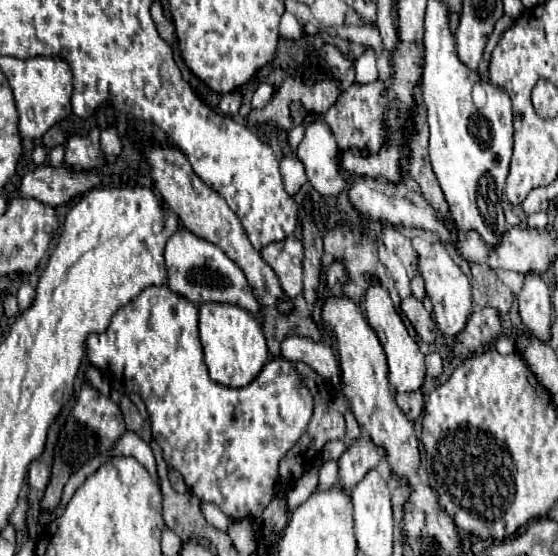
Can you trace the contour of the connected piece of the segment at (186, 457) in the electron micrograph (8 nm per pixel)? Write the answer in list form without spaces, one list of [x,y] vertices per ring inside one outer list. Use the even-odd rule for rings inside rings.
[[[149,286],[145,288],[137,298],[133,298],[129,304],[121,306],[113,318],[111,318],[111,324],[109,328],[103,332],[103,334],[91,334],[87,338],[87,356],[91,360],[91,364],[95,368],[105,368],[107,362],[123,362],[123,376],[125,376],[125,382],[129,384],[129,388],[133,392],[137,392],[141,396],[141,400],[145,402],[147,406],[147,412],[149,412],[149,418],[151,418],[151,428],[153,428],[153,438],[155,442],[161,446],[163,450],[163,460],[167,462],[167,466],[175,468],[187,488],[199,496],[201,502],[211,502],[211,504],[217,504],[229,518],[233,520],[243,520],[243,518],[259,518],[263,514],[263,510],[267,508],[267,504],[273,500],[275,496],[275,484],[279,480],[279,474],[277,474],[277,468],[279,468],[279,460],[297,444],[297,440],[305,434],[309,422],[311,422],[311,416],[313,416],[313,396],[309,392],[309,388],[303,384],[301,376],[297,376],[293,364],[289,360],[283,360],[283,358],[273,358],[265,364],[265,368],[261,370],[261,374],[245,388],[227,388],[227,386],[221,386],[217,384],[215,380],[209,378],[209,372],[207,372],[207,366],[203,362],[203,348],[201,348],[201,342],[199,342],[199,328],[197,328],[197,310],[191,302],[187,302],[183,296],[177,296],[173,292],[169,292],[169,288],[165,286]]]

